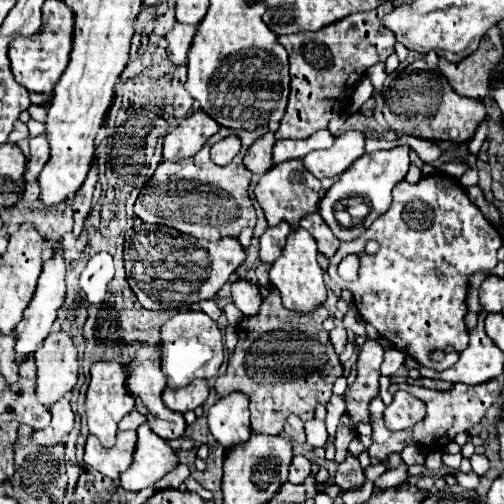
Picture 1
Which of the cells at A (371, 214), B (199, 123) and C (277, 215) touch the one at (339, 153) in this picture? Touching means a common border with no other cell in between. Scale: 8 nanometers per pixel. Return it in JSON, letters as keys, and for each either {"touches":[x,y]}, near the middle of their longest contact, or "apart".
{"A":{"touches":[351,164]},"B":"apart","C":{"touches":[308,171]}}

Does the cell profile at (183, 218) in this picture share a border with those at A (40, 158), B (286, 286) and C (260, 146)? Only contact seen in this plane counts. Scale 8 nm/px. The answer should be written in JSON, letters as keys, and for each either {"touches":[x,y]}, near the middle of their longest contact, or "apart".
{"A":"apart","B":"apart","C":{"touches":[246,152]}}

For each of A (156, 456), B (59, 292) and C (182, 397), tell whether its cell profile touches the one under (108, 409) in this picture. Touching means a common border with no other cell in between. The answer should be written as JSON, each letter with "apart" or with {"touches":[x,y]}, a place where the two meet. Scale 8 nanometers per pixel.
{"A":"apart","B":"apart","C":"apart"}

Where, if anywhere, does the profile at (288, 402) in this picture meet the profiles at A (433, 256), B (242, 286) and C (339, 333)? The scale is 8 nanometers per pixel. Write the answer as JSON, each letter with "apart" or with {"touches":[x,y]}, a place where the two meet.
{"A":"apart","B":{"touches":[257,312]},"C":{"touches":[332,344]}}

